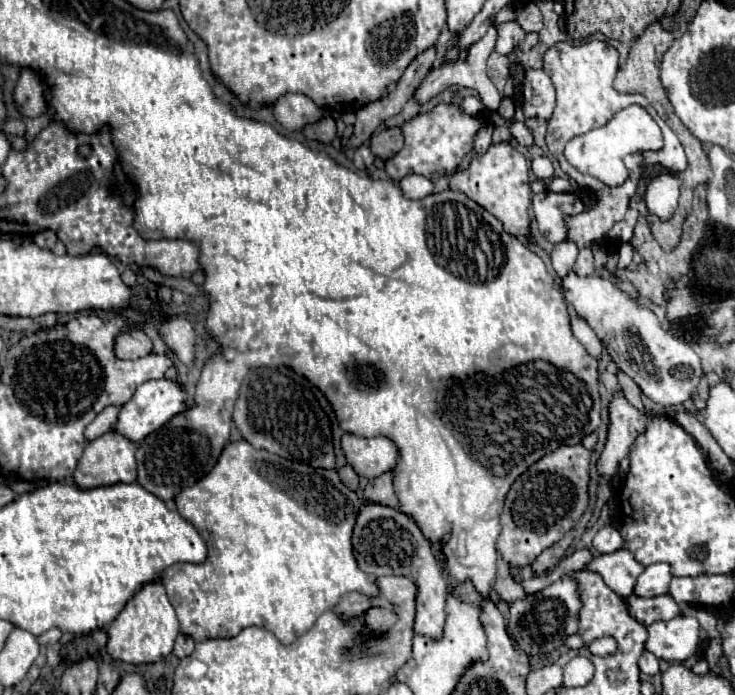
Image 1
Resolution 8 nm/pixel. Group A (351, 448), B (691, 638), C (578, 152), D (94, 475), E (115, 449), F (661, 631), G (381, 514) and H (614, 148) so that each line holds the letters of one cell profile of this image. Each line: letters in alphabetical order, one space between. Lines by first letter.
A
B F
C H
D E
G

